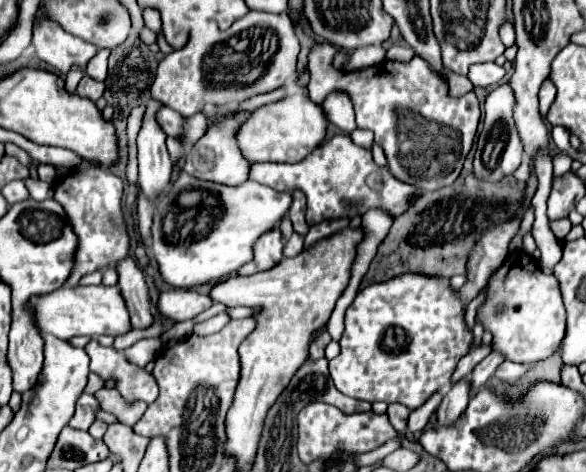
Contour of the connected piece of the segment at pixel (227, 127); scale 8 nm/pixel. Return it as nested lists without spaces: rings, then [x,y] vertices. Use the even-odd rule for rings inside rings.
[[[236,115],[214,117],[206,135],[190,147],[190,151],[186,155],[184,171],[196,179],[212,181],[212,183],[220,183],[220,185],[228,185],[228,187],[236,187],[236,185],[244,183],[246,173],[250,169],[250,163],[246,163],[246,159],[242,157],[242,153],[238,149],[238,143],[234,141],[234,133],[238,131],[238,123],[240,121]]]

